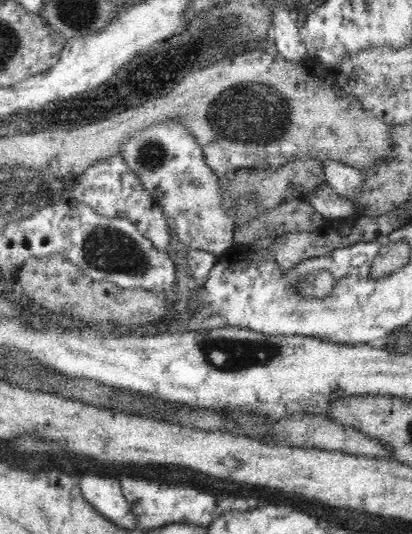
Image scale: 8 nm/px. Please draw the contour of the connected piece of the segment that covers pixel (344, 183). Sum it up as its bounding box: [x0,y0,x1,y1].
[322,160,364,201]

